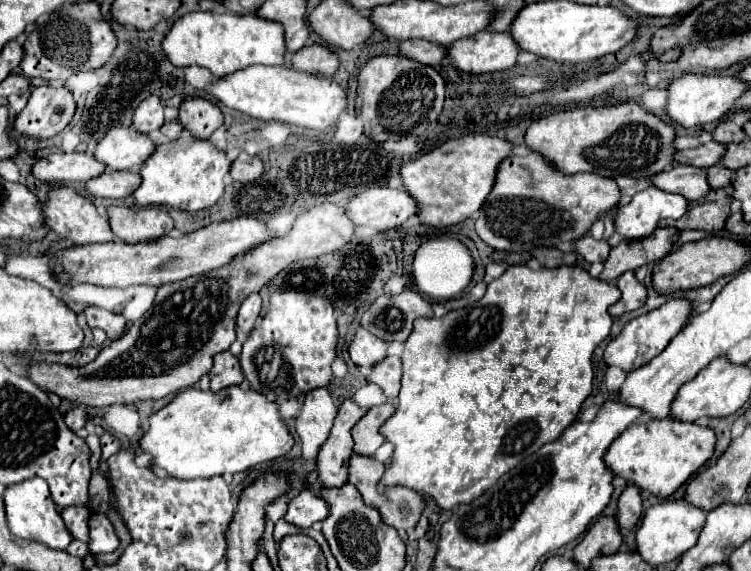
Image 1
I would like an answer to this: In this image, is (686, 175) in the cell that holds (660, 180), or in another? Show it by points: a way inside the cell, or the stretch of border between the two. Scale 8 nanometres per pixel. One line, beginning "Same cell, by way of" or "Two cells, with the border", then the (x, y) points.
Same cell, by way of (673, 182)

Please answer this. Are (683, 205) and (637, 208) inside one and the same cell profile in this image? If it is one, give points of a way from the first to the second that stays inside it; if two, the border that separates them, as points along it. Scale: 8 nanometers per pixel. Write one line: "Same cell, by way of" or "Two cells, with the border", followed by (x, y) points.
Same cell, by way of (663, 206), (637, 202)

